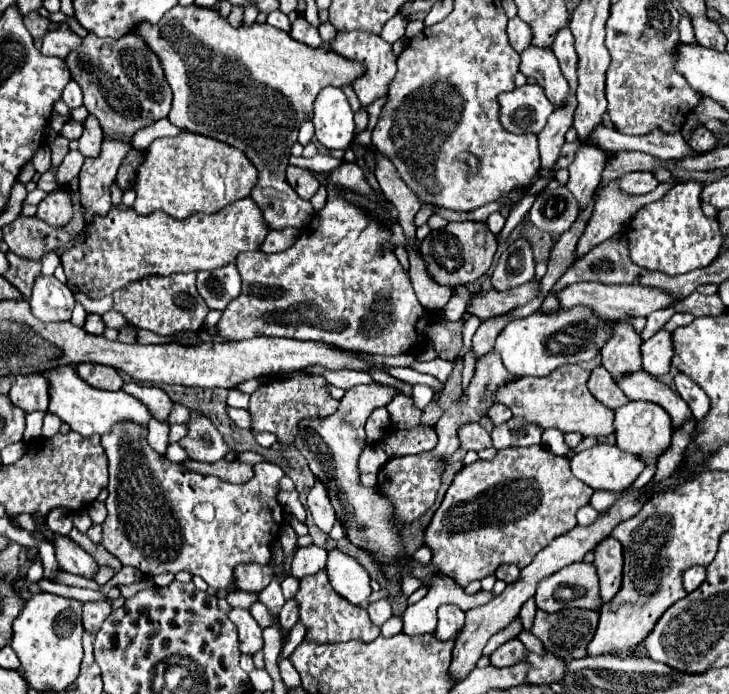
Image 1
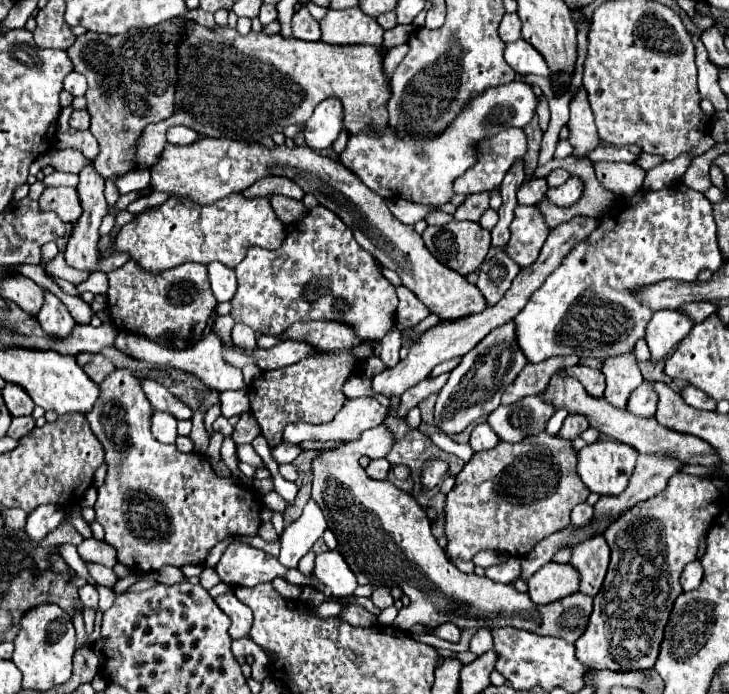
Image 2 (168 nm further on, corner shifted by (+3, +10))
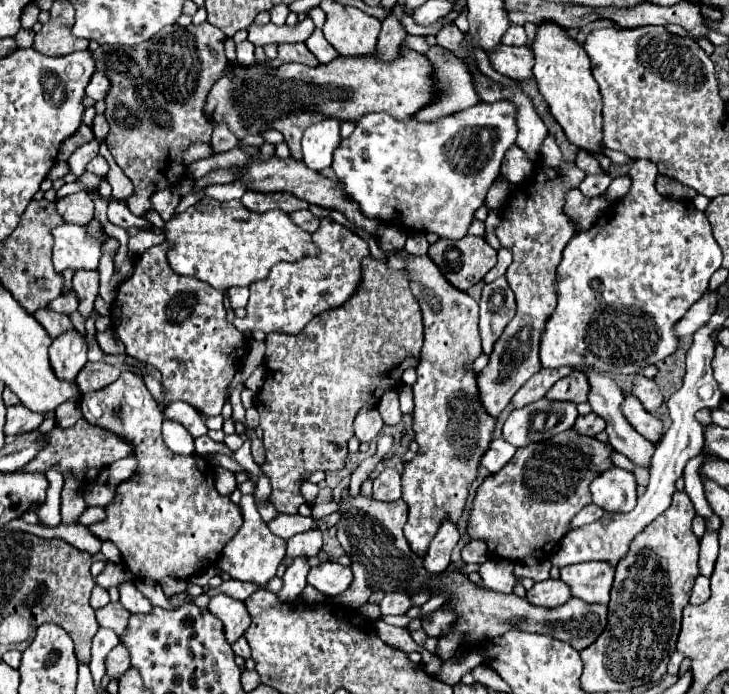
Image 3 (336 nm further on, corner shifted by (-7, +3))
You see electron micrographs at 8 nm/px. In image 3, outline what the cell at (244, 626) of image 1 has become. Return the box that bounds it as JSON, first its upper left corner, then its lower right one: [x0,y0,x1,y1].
[206,593,250,643]

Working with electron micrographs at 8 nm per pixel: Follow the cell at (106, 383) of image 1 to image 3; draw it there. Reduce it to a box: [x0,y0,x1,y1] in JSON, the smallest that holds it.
[76,361,120,393]

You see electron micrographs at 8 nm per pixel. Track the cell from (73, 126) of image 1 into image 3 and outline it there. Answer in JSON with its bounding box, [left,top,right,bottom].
[94,115,108,139]

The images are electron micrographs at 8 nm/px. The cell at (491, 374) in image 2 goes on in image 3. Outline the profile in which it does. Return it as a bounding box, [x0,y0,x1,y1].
[478,135,586,417]

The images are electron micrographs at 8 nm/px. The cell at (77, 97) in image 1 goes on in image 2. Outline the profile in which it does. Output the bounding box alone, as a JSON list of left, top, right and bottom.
[64,72,86,96]

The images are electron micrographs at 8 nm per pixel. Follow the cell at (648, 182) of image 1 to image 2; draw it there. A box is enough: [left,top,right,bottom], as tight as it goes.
[594,162,646,198]

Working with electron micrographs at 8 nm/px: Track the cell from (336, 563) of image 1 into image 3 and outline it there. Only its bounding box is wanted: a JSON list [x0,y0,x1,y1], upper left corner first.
[308,563,352,597]

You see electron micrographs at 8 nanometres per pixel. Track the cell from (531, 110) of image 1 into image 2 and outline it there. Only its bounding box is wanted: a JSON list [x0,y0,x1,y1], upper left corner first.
[340,80,538,206]

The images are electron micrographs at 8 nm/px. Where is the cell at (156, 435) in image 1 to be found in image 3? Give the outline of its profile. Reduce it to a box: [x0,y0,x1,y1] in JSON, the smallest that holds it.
[162,419,194,455]

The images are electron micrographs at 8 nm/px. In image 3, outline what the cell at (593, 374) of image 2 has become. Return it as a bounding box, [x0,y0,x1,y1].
[546,371,588,403]

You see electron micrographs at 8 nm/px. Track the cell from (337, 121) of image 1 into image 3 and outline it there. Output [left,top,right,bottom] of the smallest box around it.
[302,119,340,171]

